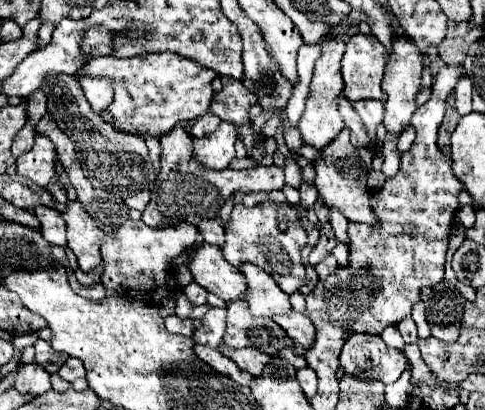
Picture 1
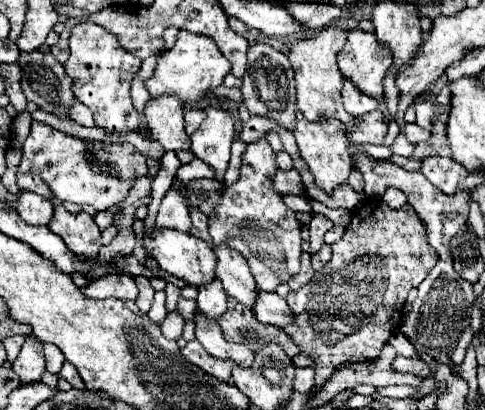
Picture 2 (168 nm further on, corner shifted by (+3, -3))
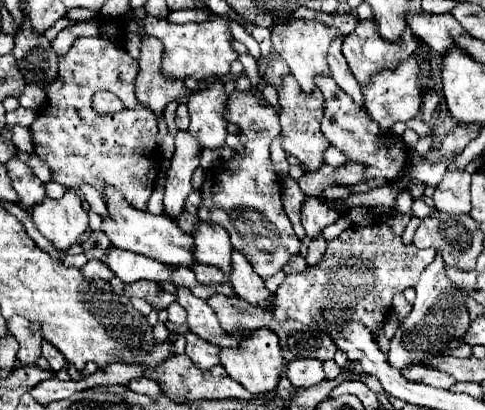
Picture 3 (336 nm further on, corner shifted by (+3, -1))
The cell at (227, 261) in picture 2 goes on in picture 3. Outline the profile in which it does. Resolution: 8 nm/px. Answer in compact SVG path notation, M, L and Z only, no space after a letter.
M198 222L190 236L194 238L194 258L202 264L218 266L228 276L232 270L232 246L226 230L222 230L222 226L218 224Z

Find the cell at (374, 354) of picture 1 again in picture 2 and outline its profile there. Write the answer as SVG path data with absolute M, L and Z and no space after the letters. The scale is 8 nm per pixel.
M416 354L416 356L412 356L412 358L396 356L396 358L394 358L394 362L392 362L392 368L394 368L396 372L414 374L414 376L420 376L420 378L424 378L424 376L432 374L432 370L430 370L422 360L420 360L420 356L418 356L418 354Z

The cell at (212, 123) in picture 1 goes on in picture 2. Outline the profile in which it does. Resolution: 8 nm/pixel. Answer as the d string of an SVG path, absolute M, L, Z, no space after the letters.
M190 108L190 110L186 110L186 114L184 114L184 118L186 118L186 134L190 136L190 134L194 134L196 132L196 128L204 122L204 110L200 110L200 108Z

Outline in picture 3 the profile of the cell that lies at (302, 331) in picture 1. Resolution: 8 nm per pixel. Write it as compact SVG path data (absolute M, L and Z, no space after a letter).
M234 250L232 252L232 274L230 274L230 282L236 290L236 294L244 300L248 300L252 306L258 306L258 302L262 302L262 298L270 298L270 292L264 286L264 280L254 274L250 262L246 262L246 258Z

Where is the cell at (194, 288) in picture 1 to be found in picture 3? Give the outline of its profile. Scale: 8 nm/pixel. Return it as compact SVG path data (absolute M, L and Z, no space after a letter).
M172 302L166 312L168 312L168 320L174 322L174 324L184 324L186 322L186 310L178 302Z

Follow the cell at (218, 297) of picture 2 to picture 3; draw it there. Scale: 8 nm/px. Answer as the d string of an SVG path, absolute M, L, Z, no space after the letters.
M194 262L192 272L196 274L198 282L202 282L202 284L218 284L218 282L224 282L226 280L226 274L222 270L218 270L216 266L200 264L200 262Z

